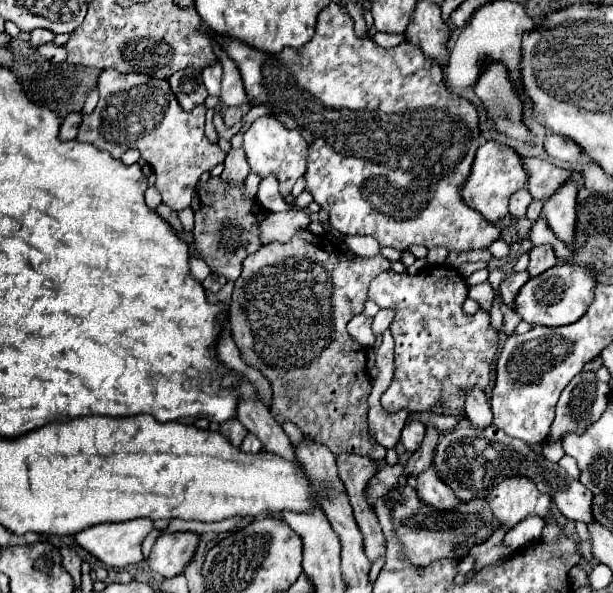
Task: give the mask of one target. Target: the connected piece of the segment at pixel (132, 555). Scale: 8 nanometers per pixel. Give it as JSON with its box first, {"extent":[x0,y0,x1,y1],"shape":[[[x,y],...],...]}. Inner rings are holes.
{"extent":[75,519,153,569],"shape":[[[131,519],[125,523],[101,523],[97,527],[89,527],[75,535],[75,541],[87,549],[91,555],[95,555],[99,561],[103,561],[107,567],[123,569],[125,565],[139,563],[143,559],[141,555],[141,543],[143,539],[153,531],[151,519]]]}

